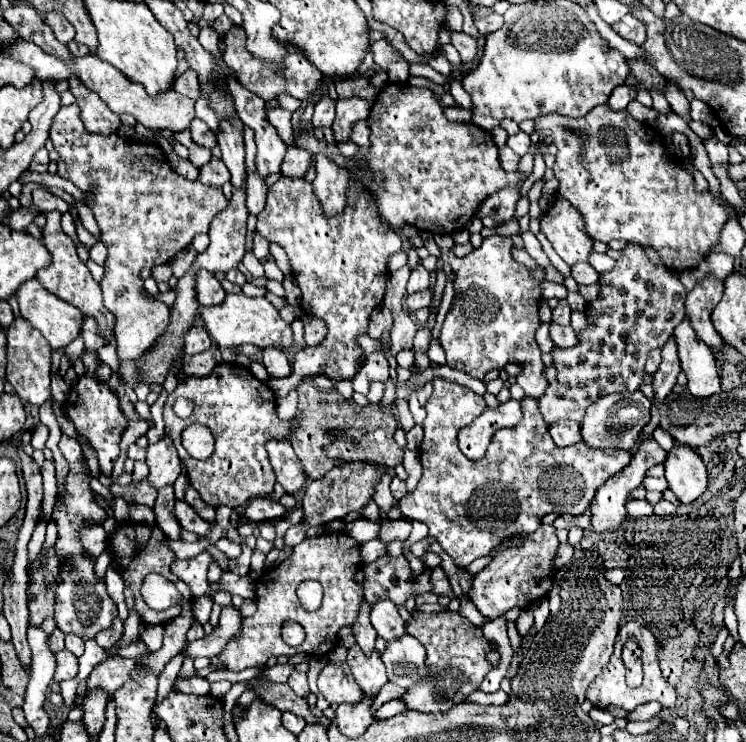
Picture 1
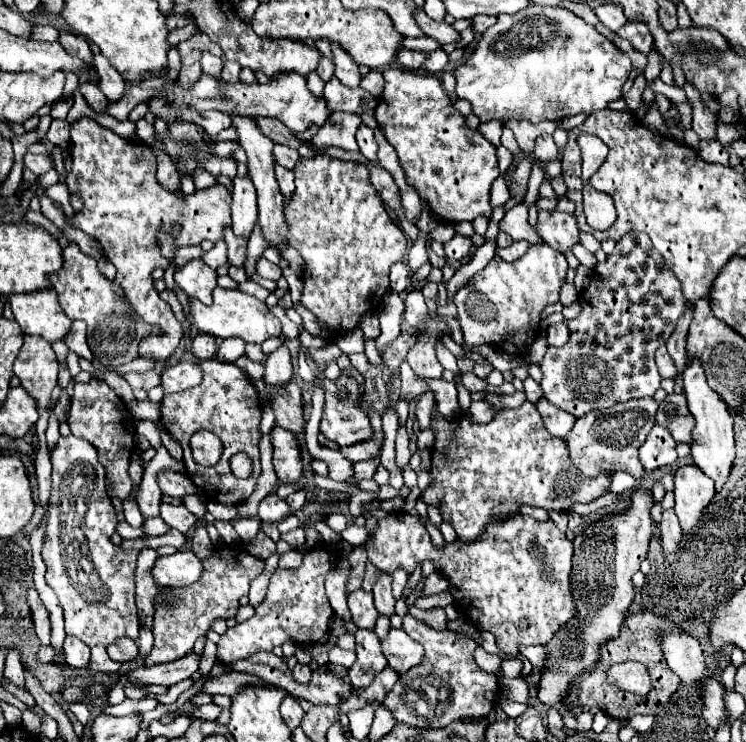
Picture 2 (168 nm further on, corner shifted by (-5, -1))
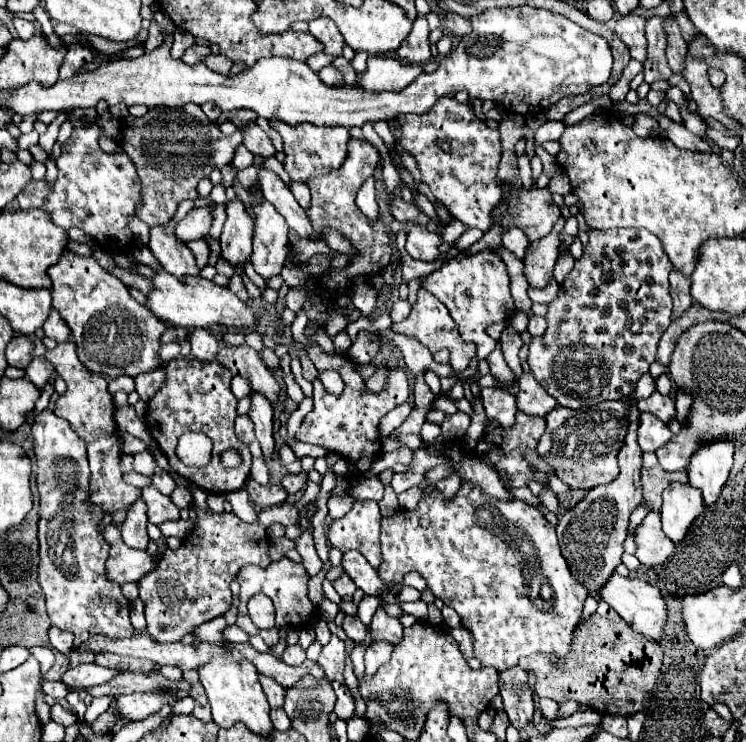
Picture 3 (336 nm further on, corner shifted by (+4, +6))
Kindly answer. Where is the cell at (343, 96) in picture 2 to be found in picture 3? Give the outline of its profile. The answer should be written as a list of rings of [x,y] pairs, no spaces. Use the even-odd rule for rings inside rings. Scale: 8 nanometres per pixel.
[[[326,66],[320,70],[320,80],[326,84],[326,86],[342,86],[342,74],[334,68],[334,66]]]

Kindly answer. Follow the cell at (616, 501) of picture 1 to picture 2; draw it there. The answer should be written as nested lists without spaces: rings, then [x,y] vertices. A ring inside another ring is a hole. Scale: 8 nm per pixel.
[[[655,425],[645,443],[639,447],[639,459],[645,469],[659,469],[665,465],[671,465],[677,461],[677,451],[675,451],[675,441],[671,433],[663,425]]]

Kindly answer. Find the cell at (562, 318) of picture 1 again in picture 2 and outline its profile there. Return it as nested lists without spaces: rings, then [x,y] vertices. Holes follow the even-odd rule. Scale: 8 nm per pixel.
[[[563,283],[561,285],[561,303],[563,305],[571,305],[573,301],[577,301],[577,289],[573,283]]]

